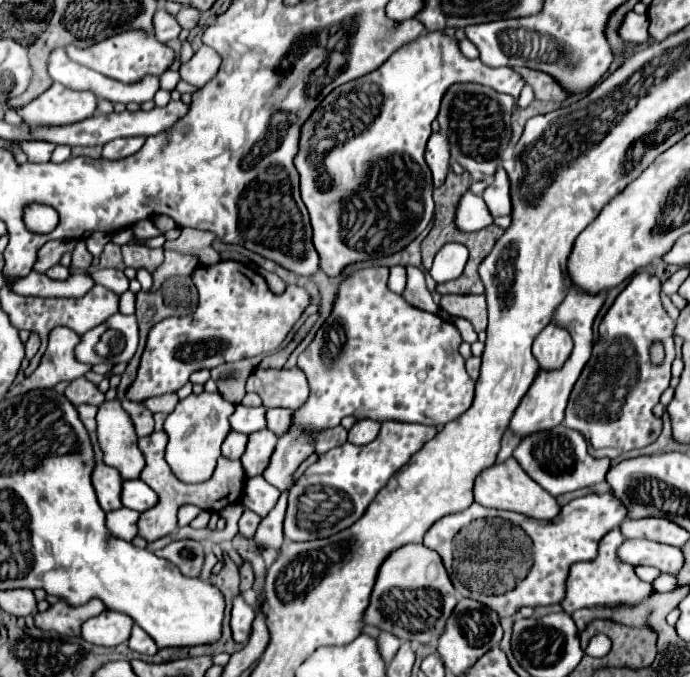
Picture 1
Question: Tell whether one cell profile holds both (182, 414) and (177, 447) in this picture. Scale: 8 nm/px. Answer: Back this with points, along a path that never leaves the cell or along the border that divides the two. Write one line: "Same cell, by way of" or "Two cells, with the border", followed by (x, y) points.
Same cell, by way of (179, 431)

